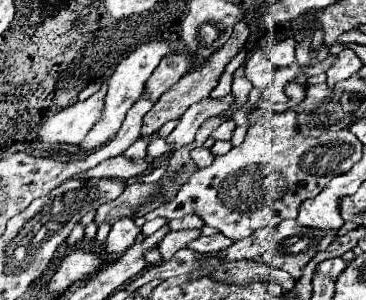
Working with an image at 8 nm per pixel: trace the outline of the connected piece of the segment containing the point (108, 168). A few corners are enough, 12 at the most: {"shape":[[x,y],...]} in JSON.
{"shape":[[124,155],[108,159],[72,179],[122,179],[142,175],[148,161]]}

